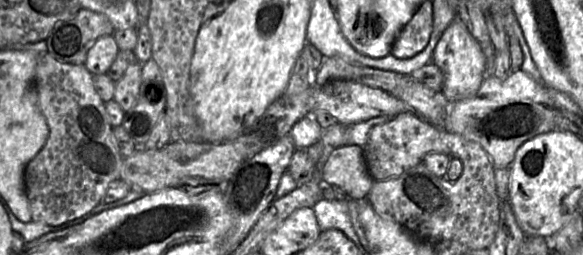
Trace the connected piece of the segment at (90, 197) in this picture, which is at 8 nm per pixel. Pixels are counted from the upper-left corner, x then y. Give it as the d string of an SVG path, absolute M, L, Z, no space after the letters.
M48 53L40 55L36 67L35 88L49 135L43 148L26 165L24 171L32 222L59 226L79 218L99 205L110 184L120 179L124 158L114 141L106 105L95 90L93 77L84 65L63 63Z

